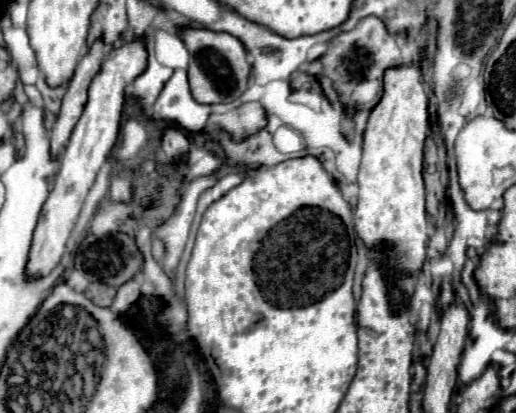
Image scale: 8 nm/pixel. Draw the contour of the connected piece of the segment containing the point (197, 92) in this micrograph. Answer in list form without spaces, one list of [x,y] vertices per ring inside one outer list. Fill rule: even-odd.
[[[188,29],[184,31],[184,45],[190,51],[190,67],[188,67],[190,93],[198,103],[216,105],[234,101],[246,91],[250,63],[240,39],[228,33],[216,33],[208,29]]]

